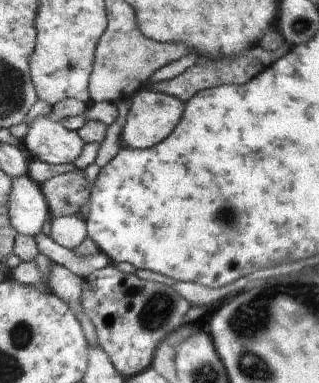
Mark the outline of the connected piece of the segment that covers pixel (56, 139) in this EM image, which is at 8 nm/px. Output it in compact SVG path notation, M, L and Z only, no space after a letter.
M54 116L32 120L21 142L34 158L50 164L76 162L85 146L76 131L67 129Z

